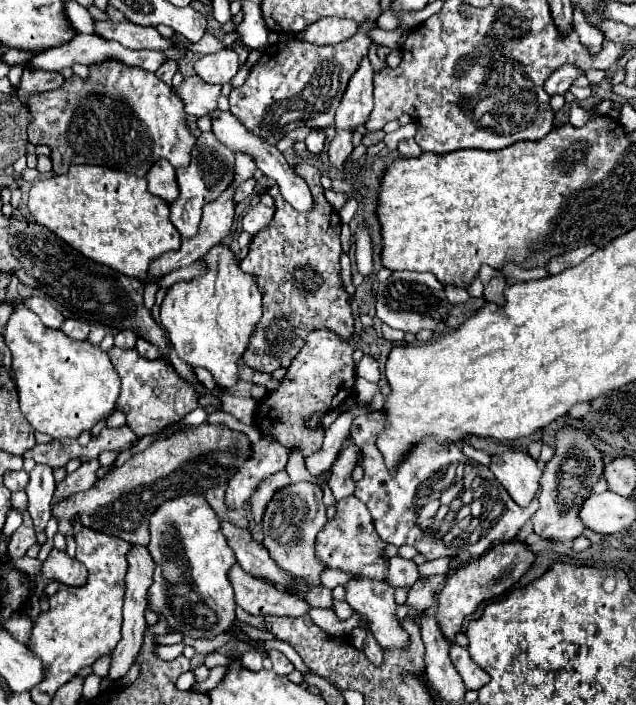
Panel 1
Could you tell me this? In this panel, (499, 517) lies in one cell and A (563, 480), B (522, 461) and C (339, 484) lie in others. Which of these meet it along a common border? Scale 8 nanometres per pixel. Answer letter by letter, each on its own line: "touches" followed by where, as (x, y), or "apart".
A: touches (537, 508)
B: touches (507, 492)
C: touches (359, 451)

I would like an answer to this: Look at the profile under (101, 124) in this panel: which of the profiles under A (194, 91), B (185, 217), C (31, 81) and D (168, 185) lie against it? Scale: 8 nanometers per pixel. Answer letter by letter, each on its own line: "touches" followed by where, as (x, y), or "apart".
A: touches (180, 100)
B: touches (190, 156)
C: touches (45, 91)
D: touches (157, 163)

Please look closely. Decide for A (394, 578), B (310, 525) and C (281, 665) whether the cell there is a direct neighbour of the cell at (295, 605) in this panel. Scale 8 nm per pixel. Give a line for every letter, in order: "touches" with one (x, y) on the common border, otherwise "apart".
A: apart
B: touches (294, 595)
C: apart

